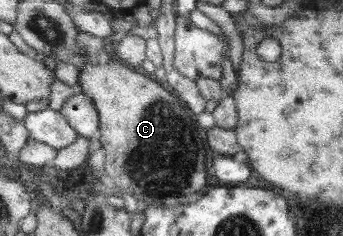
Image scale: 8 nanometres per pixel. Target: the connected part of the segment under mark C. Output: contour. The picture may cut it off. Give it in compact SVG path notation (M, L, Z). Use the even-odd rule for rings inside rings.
M120 59L110 60L105 65L98 65L96 62L87 61L85 64L79 65L79 68L80 72L77 87L84 94L90 96L90 99L93 99L93 102L96 104L97 110L99 111L101 129L99 137L106 153L104 169L110 182L114 183L120 191L131 193L139 200L139 204L141 204L142 201L148 201L148 203L145 203L144 207L150 205L172 209L174 206L196 203L196 201L202 197L202 195L200 195L200 189L206 187L206 139L200 135L198 125L196 125L196 122L198 121L192 119L190 109L186 107L183 99L174 97L174 95L170 93L170 89L164 89L164 87L160 85L160 81L155 80L154 77L150 79L150 77L138 73L134 67L130 67Z

